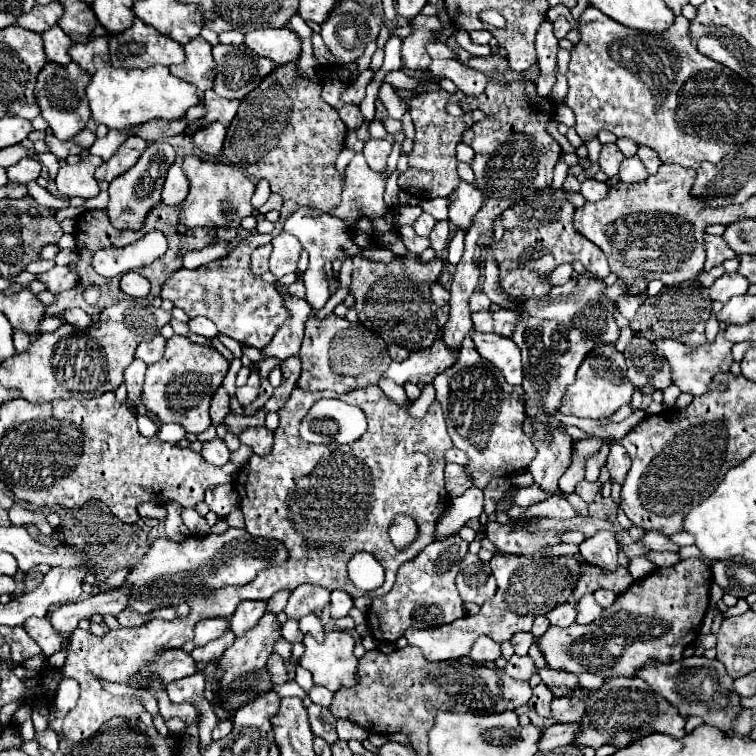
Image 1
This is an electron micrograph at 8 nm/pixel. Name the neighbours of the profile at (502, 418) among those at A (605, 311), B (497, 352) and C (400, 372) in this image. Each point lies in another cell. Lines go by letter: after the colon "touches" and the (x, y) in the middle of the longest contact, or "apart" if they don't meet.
A: touches (534, 448)
B: touches (491, 363)
C: touches (446, 368)

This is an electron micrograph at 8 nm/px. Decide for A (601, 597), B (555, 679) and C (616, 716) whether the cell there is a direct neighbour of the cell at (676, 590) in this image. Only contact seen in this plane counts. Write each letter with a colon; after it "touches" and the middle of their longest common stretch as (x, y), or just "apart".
A: touches (612, 603)
B: touches (562, 670)
C: touches (620, 676)

